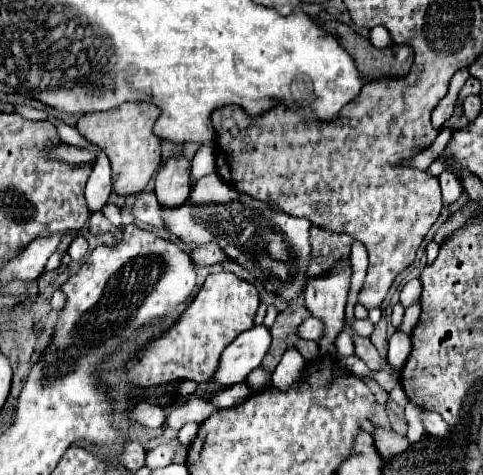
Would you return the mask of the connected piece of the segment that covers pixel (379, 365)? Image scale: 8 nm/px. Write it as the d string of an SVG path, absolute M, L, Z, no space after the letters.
M356 337L356 339L354 339L354 347L356 347L356 355L358 355L372 371L394 371L396 375L400 375L402 369L394 369L386 359L382 359L380 353L376 351L376 347L370 343L370 339Z

